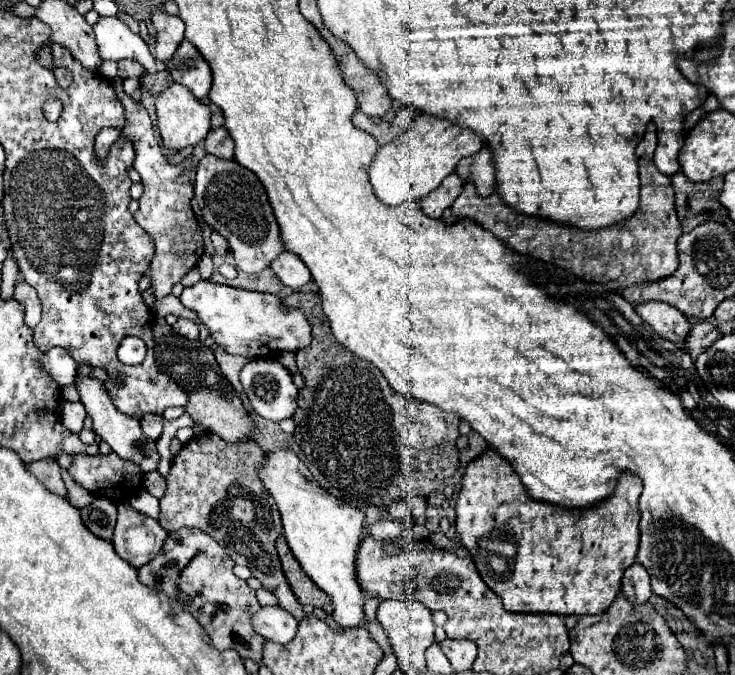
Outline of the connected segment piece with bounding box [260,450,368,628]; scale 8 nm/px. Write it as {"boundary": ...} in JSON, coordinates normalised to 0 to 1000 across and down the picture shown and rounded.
{"boundary":[[[373,667],[362,676],[362,690],[354,699],[354,711],[378,747],[386,797],[414,841],[414,847],[438,871],[454,895],[454,919],[463,927],[495,927],[495,892],[498,877],[493,877],[484,859],[484,812],[498,794],[498,764],[493,756],[460,741],[449,729],[438,726],[422,705],[419,690],[395,667]]]}

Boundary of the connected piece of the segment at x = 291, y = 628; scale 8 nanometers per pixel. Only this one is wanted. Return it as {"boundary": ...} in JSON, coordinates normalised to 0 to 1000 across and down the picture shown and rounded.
{"boundary":[[[359,898],[343,913],[343,927],[362,948],[392,954],[403,942],[405,919],[381,898]]]}

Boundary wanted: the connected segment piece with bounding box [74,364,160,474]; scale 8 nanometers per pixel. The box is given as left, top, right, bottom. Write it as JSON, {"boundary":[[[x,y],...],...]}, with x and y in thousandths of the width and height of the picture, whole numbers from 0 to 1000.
{"boundary":[[[109,539],[106,545],[106,560],[103,560],[103,578],[109,584],[109,593],[112,599],[117,601],[117,610],[120,616],[125,619],[125,628],[128,628],[128,640],[133,646],[139,646],[141,655],[150,658],[150,664],[169,681],[177,681],[182,687],[190,690],[190,696],[199,702],[199,699],[207,699],[215,693],[215,681],[218,681],[218,673],[212,667],[212,655],[204,652],[201,646],[196,646],[193,634],[190,634],[190,625],[180,616],[169,616],[169,610],[163,610],[158,604],[158,599],[152,599],[152,587],[147,587],[147,578],[141,575],[141,566],[136,566],[133,560],[125,557],[125,542],[122,539]]]}

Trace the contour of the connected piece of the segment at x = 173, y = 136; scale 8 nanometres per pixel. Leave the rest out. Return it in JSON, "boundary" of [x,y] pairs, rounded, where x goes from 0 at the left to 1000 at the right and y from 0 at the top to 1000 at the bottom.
{"boundary":[[[234,124],[229,133],[212,142],[212,166],[215,166],[215,193],[220,201],[220,213],[231,222],[248,222],[253,216],[267,216],[286,196],[286,160],[267,148],[256,130],[248,124]]]}

